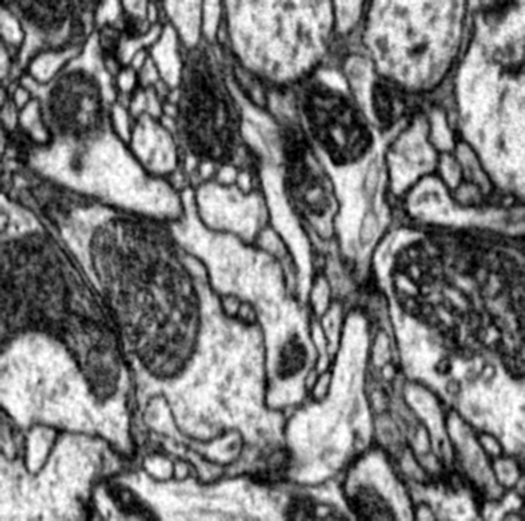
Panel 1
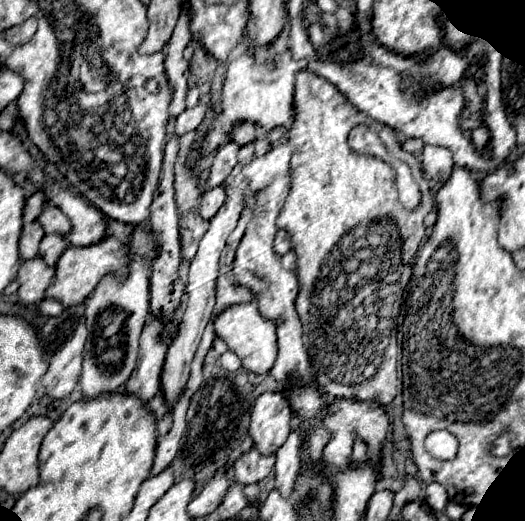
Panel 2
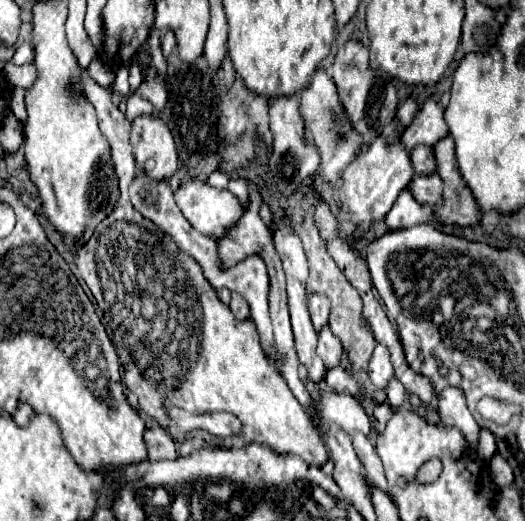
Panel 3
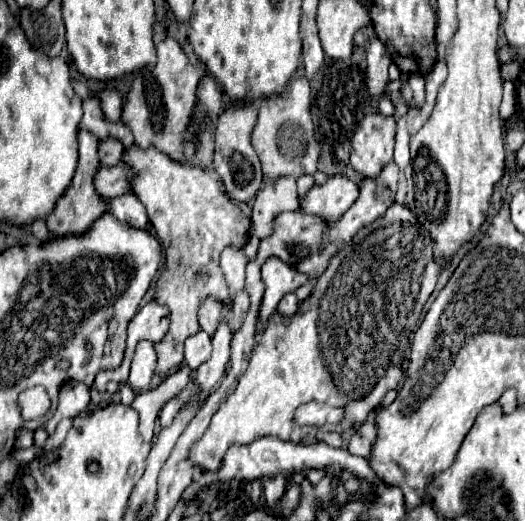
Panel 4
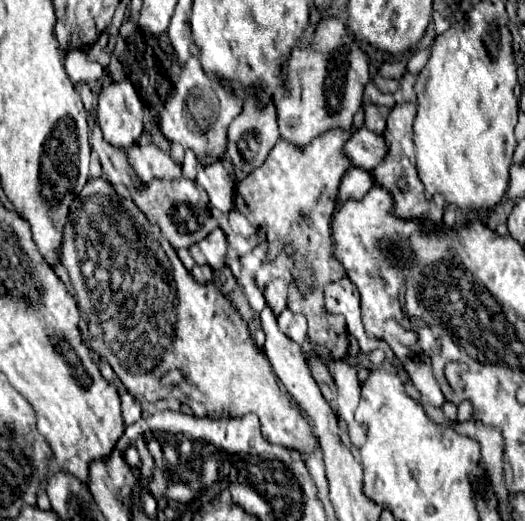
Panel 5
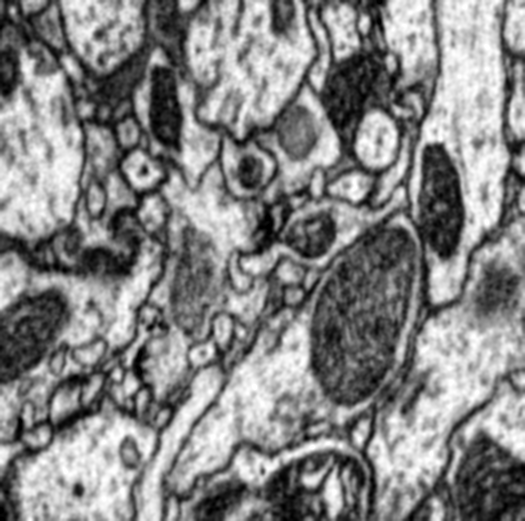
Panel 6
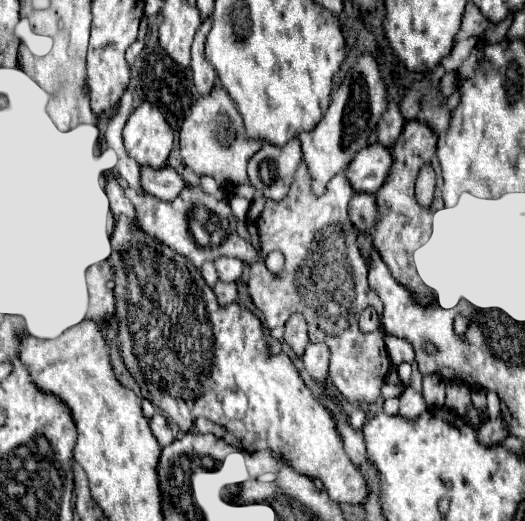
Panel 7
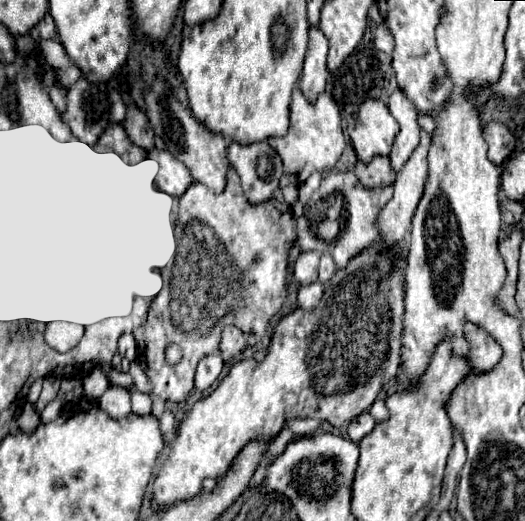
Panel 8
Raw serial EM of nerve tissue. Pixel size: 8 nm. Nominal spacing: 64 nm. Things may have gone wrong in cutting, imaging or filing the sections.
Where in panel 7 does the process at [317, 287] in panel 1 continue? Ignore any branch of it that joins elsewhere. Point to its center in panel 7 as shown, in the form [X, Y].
[296, 332]

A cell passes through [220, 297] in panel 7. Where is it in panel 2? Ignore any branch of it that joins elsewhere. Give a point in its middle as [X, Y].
[281, 238]

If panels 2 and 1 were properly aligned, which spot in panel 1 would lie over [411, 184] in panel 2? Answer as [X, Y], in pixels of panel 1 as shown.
[165, 425]

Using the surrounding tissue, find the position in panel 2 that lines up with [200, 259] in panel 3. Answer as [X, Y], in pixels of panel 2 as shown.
[288, 310]

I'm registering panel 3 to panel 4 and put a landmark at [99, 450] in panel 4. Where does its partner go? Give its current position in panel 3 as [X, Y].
[425, 450]

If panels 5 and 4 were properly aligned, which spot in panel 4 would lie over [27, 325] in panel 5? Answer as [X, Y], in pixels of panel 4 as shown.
[464, 355]

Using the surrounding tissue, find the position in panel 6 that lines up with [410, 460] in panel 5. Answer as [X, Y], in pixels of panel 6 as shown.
[79, 484]

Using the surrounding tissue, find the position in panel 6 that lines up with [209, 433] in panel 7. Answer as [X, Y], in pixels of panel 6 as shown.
[315, 433]

